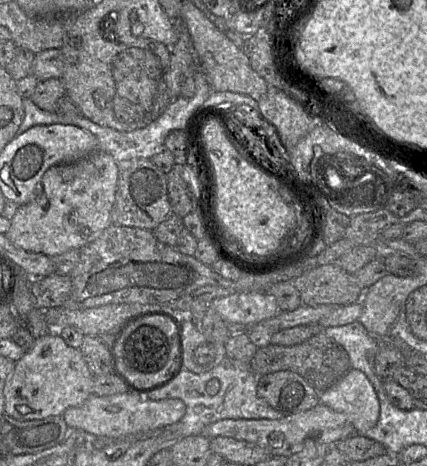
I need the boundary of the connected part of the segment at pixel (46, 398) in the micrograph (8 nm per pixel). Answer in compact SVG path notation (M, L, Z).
M57 332L50 333L35 339L33 346L16 362L13 372L7 378L4 386L5 414L17 420L61 416L66 409L83 404L92 395L93 379L81 350L67 345Z

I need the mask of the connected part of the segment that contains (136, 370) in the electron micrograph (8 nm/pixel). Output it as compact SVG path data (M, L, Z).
M149 316L137 320L119 335L113 349L118 374L135 387L150 387L179 369L179 340L171 319Z

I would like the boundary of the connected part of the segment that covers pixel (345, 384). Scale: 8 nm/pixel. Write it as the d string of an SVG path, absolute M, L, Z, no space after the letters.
M350 369L336 384L320 393L320 403L345 414L355 433L372 429L380 413L376 391L360 370Z

